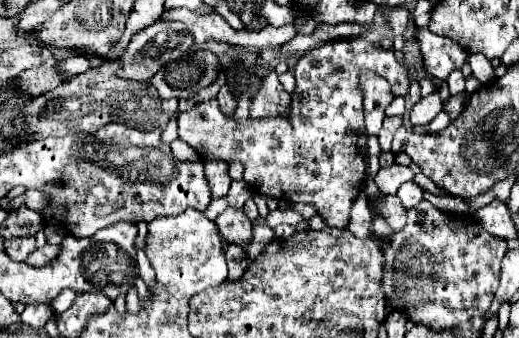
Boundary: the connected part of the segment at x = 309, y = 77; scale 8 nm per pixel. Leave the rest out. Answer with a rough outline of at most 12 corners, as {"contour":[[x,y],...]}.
{"contour":[[367,38],[305,52],[289,116],[217,100],[179,138],[243,180],[347,228],[365,186],[361,70],[409,90]]}

